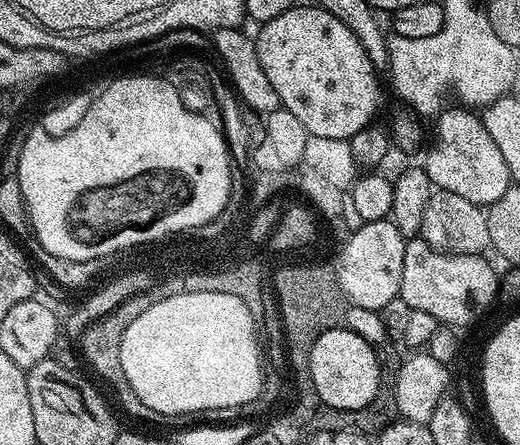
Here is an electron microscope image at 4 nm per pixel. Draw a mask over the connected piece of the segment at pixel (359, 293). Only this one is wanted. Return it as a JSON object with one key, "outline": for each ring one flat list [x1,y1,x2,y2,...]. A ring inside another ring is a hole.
{"outline":[[391,219,370,222,351,233,349,240,345,242,344,249,340,252,340,261,334,265,337,274,337,284,346,294,346,298,365,307,366,310,379,312,386,302,390,302,400,294,400,283,402,282,402,262,406,262,406,238,394,226]]}

